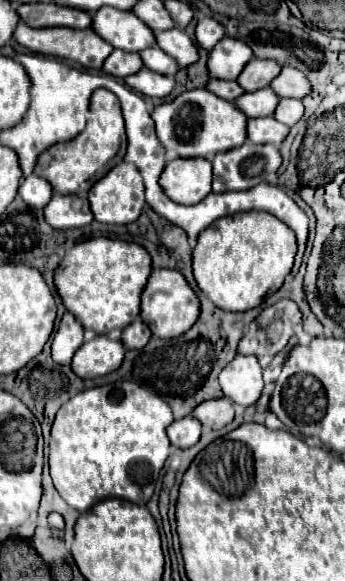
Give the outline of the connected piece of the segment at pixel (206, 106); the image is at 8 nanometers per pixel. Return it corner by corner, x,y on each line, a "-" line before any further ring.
208,89
186,91
172,103
154,107
152,119
156,121
156,133
166,151
176,151
180,157
206,157
214,159
216,153
240,147
246,141
248,117
238,107

